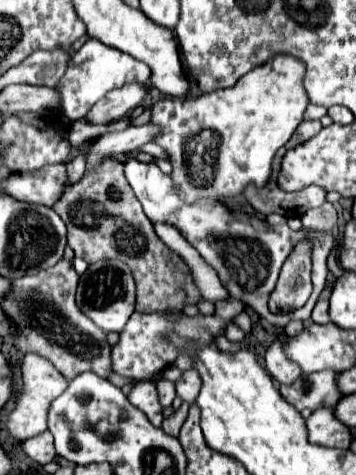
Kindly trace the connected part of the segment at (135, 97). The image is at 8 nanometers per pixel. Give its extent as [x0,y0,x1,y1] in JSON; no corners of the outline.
[85,84,149,124]

